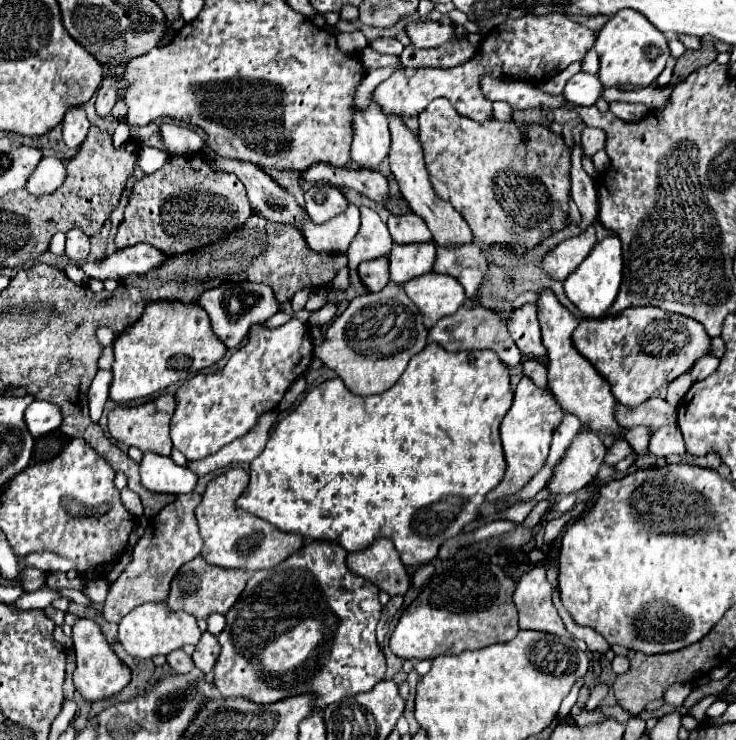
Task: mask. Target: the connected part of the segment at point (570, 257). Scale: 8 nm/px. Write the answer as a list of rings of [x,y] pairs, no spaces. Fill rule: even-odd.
[[[589,225],[583,235],[565,239],[551,253],[547,253],[545,259],[543,259],[543,269],[553,279],[565,281],[567,275],[573,273],[579,267],[579,263],[583,263],[583,259],[591,253],[595,243],[597,243],[595,229]]]

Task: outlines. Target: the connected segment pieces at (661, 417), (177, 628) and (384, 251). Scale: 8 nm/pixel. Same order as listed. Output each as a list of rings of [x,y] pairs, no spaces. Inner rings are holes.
[[[651,397],[651,399],[647,399],[647,403],[641,403],[639,407],[623,407],[621,403],[617,403],[615,419],[619,419],[621,427],[645,425],[651,429],[659,429],[663,425],[673,425],[677,421],[675,407],[671,407],[661,397]]]
[[[143,603],[135,607],[131,613],[123,617],[119,623],[119,643],[131,657],[139,659],[153,659],[157,655],[169,655],[175,649],[191,643],[197,645],[201,639],[201,631],[197,627],[197,619],[185,611],[169,611],[165,603]]]
[[[359,207],[359,211],[361,211],[361,227],[345,253],[349,259],[347,263],[349,269],[355,269],[363,261],[389,255],[393,247],[393,239],[381,217],[369,207]]]

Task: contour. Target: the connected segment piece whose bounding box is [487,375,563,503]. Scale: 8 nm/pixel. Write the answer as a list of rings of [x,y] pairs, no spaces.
[[[525,375],[515,389],[513,405],[507,411],[507,415],[503,417],[501,427],[499,427],[501,443],[503,443],[503,451],[505,451],[505,461],[507,461],[507,471],[505,471],[505,477],[499,483],[499,487],[495,487],[493,491],[487,493],[489,503],[495,503],[495,501],[509,497],[509,495],[515,495],[517,491],[521,491],[533,479],[533,475],[539,469],[543,469],[547,455],[549,455],[553,431],[557,429],[561,419],[563,419],[563,411],[561,411],[559,403],[555,401],[555,397],[549,391],[539,389]]]

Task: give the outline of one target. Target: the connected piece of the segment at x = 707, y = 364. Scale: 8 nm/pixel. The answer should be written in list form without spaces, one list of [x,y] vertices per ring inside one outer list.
[[[701,357],[701,359],[697,359],[695,363],[693,363],[693,367],[689,369],[689,373],[691,373],[691,379],[695,379],[695,381],[699,381],[699,379],[705,379],[705,377],[709,377],[715,369],[717,369],[717,365],[719,365],[719,359],[717,357]]]

